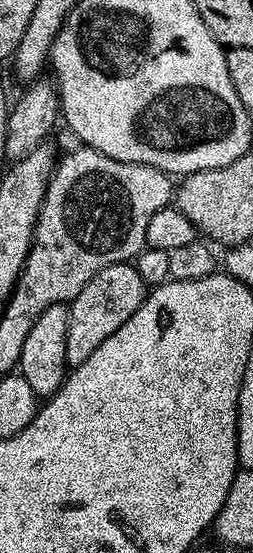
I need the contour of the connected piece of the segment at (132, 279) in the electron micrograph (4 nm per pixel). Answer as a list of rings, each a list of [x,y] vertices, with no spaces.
[[[132,261],[111,264],[95,272],[83,292],[79,292],[79,296],[68,303],[66,363],[73,368],[83,364],[83,360],[87,360],[87,356],[91,356],[91,352],[95,352],[95,348],[99,348],[99,344],[107,340],[107,336],[123,328],[123,324],[127,324],[131,316],[135,316],[135,312],[145,303],[146,293],[146,284]]]

